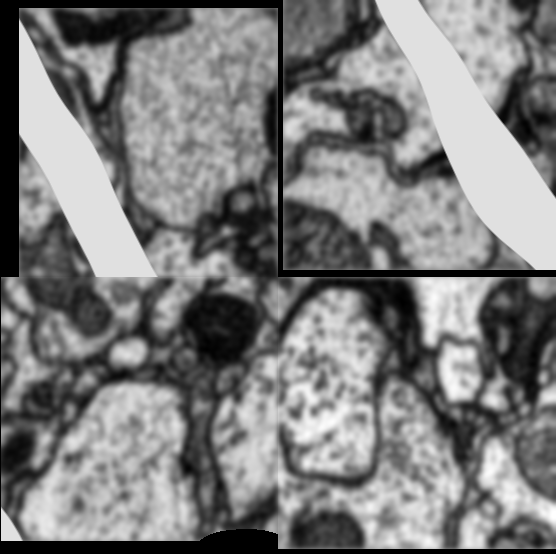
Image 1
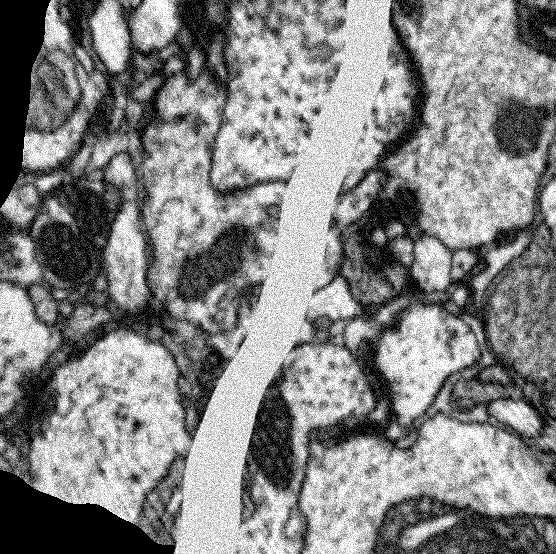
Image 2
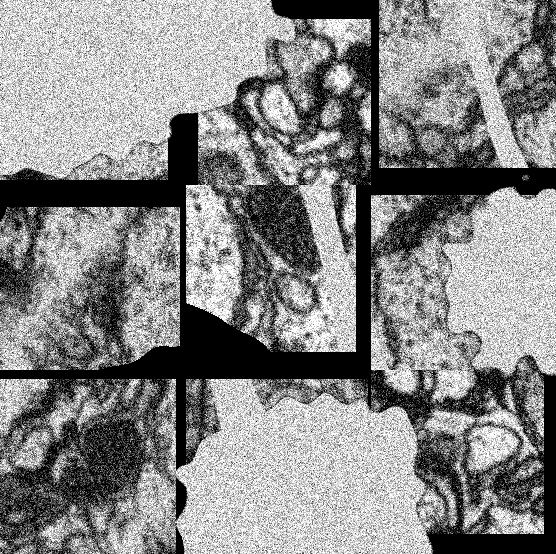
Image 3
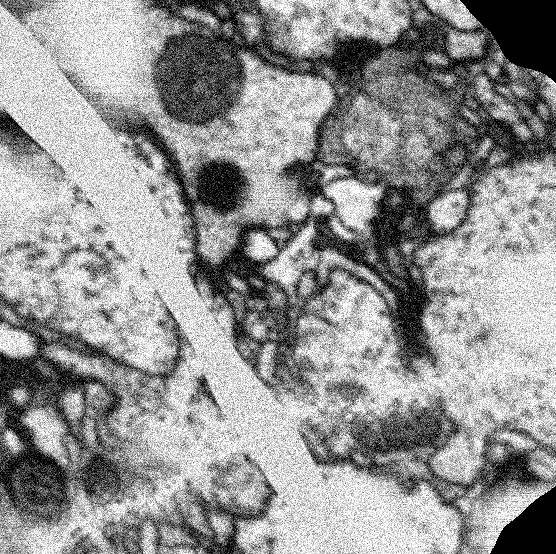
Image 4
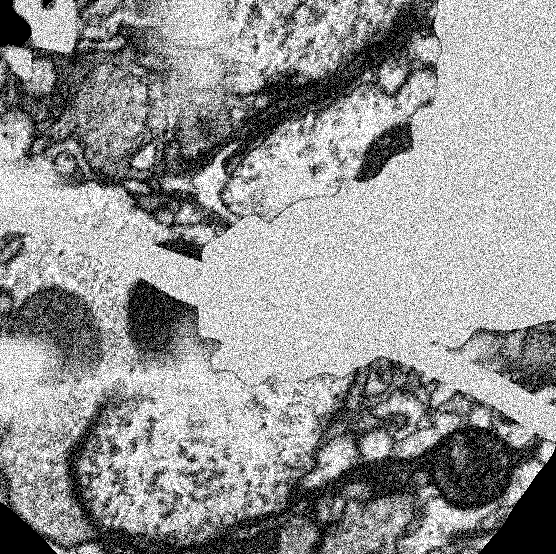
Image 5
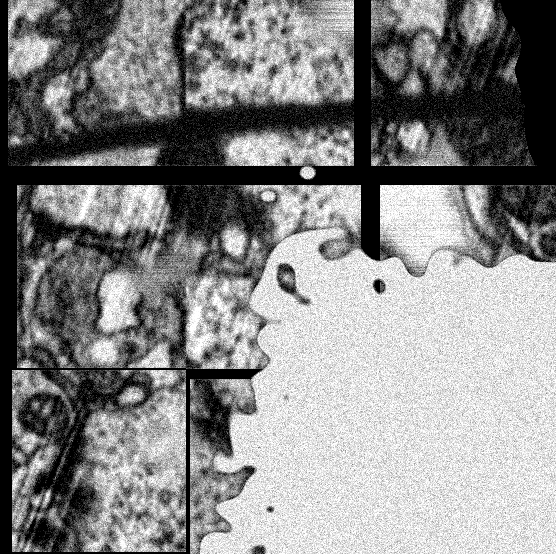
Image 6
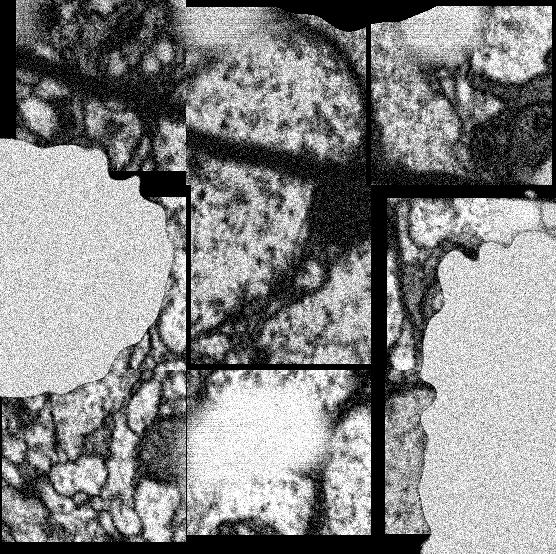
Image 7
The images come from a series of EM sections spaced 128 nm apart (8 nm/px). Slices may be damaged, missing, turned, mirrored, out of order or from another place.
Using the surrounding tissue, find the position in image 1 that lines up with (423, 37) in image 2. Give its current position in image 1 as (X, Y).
(265, 44)

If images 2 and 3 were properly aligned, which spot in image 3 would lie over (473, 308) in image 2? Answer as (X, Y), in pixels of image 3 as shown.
(509, 411)

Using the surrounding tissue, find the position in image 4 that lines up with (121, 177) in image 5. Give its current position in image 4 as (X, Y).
(330, 133)

